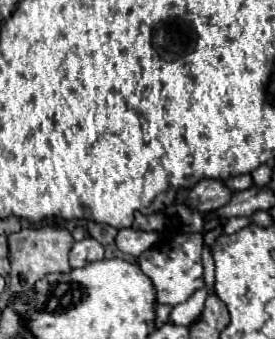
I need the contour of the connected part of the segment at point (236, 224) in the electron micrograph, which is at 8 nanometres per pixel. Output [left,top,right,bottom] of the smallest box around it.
[223,217,250,234]

